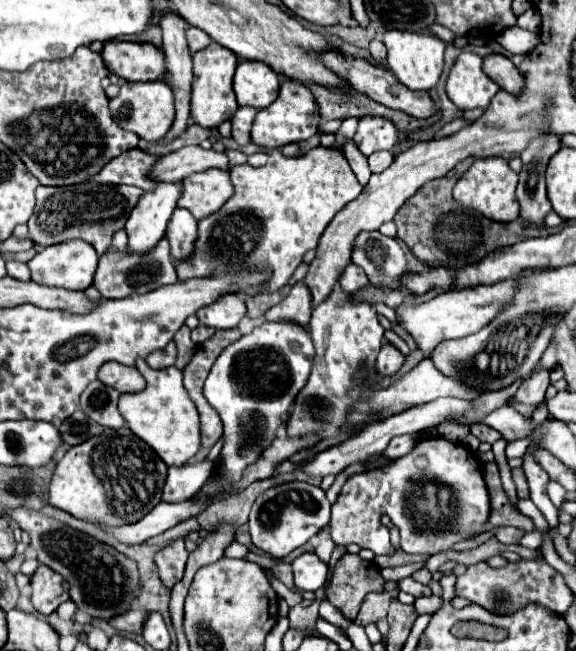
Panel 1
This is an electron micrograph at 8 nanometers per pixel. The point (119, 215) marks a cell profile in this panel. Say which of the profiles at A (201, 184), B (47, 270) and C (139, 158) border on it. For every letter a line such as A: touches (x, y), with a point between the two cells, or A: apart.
A: apart
B: touches (72, 239)
C: touches (116, 185)

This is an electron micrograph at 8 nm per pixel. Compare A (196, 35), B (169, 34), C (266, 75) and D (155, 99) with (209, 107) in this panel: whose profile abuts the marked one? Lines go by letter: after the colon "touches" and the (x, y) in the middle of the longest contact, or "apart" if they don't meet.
A: touches (202, 48)
B: touches (191, 88)
C: touches (232, 84)
D: apart

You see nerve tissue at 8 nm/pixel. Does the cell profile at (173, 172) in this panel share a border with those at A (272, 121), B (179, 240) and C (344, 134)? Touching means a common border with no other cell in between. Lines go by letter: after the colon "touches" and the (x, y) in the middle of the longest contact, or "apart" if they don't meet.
A: apart
B: apart
C: apart

